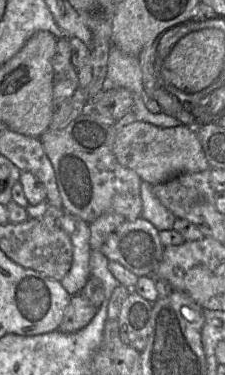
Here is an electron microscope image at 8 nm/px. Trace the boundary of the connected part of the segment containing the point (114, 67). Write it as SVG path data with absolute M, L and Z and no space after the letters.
M111 46L107 75L103 90L123 88L133 94L132 113L136 121L150 123L161 128L183 125L180 120L165 113L152 113L145 106L142 71L138 56L130 55L116 46Z

